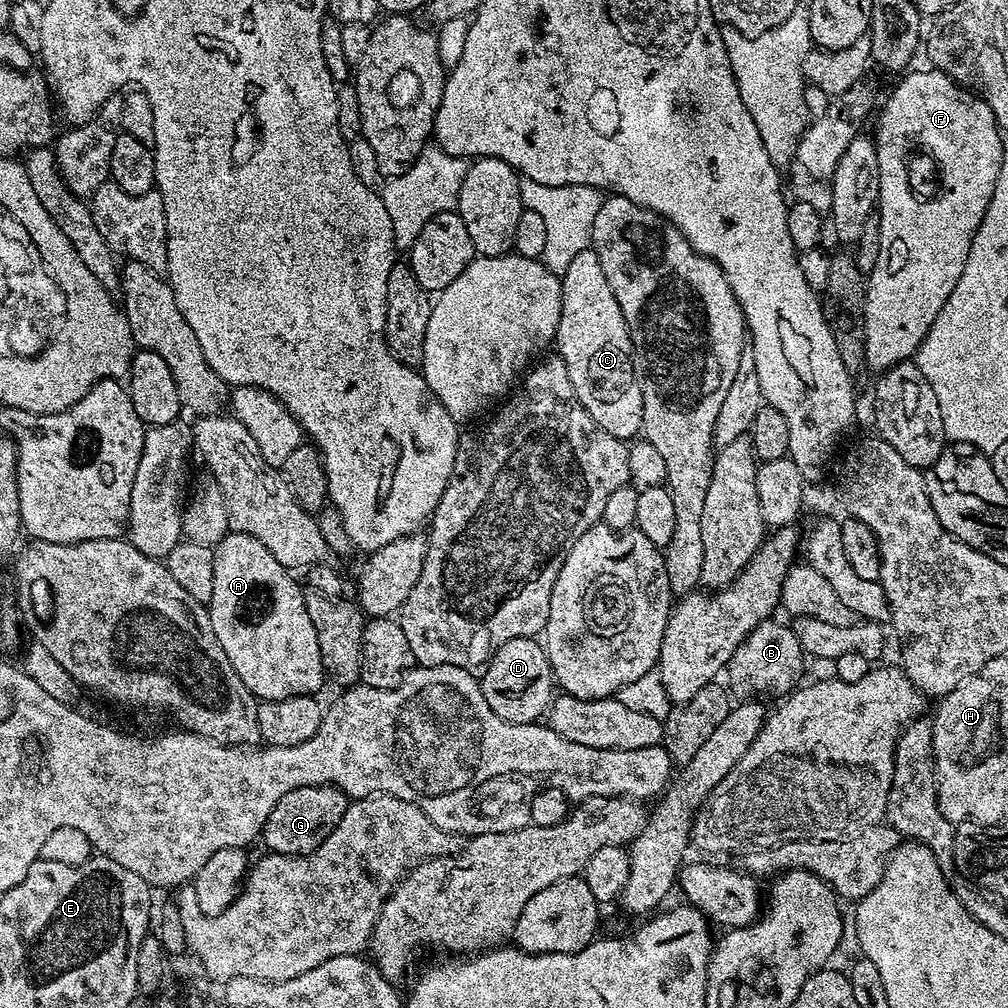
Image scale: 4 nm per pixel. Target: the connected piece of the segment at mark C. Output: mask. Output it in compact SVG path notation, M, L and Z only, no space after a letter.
M589 246L576 255L566 266L564 275L560 277L562 286L562 314L558 322L558 330L554 341L555 351L566 362L566 370L570 370L570 382L574 382L574 394L578 394L578 402L606 430L606 434L614 434L614 438L625 442L641 435L642 422L642 386L636 376L636 367L632 365L632 343L630 330L626 326L626 318L622 314L622 306L618 306L618 298L614 298L614 290L610 290L610 282L606 282L606 274L602 270L602 261Z

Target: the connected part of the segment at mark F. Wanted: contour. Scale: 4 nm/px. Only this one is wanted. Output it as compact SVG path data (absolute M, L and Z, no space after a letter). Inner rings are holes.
M927 70L928 72L912 72L901 75L896 84L896 89L888 96L884 109L875 117L876 153L878 154L878 174L880 175L880 203L878 215L880 217L880 233L882 234L882 250L878 250L878 262L874 262L874 270L866 276L866 295L864 297L864 345L866 354L864 359L867 367L879 374L896 364L911 361L916 355L918 346L924 342L926 334L932 328L934 318L942 310L942 306L948 304L950 290L958 286L958 278L966 270L966 258L972 255L972 243L974 234L978 234L978 226L982 226L982 218L986 214L986 206L990 206L990 198L994 194L996 179L1002 166L1002 154L1006 150L1006 144L1002 137L1002 130L996 124L994 114L990 106L981 100L975 92L968 91L955 84L944 72Z

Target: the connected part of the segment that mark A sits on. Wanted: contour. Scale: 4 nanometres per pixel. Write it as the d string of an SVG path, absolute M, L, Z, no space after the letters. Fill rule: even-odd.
M229 531L228 535L222 538L222 542L218 542L212 549L212 553L214 554L214 594L206 607L210 614L210 622L214 626L214 634L222 646L222 650L226 650L226 658L230 658L230 666L234 666L234 674L238 674L238 678L242 678L242 682L246 682L248 689L260 702L319 693L319 688L326 684L326 677L322 666L322 654L318 650L318 634L314 630L314 622L310 622L310 614L306 614L305 589L296 585L296 580L292 577L295 575L289 569L284 568L282 562L278 562L278 558L274 558L274 554L270 554L270 550L266 550L266 546L262 546L262 542L258 542L258 538L250 538L250 534Z

